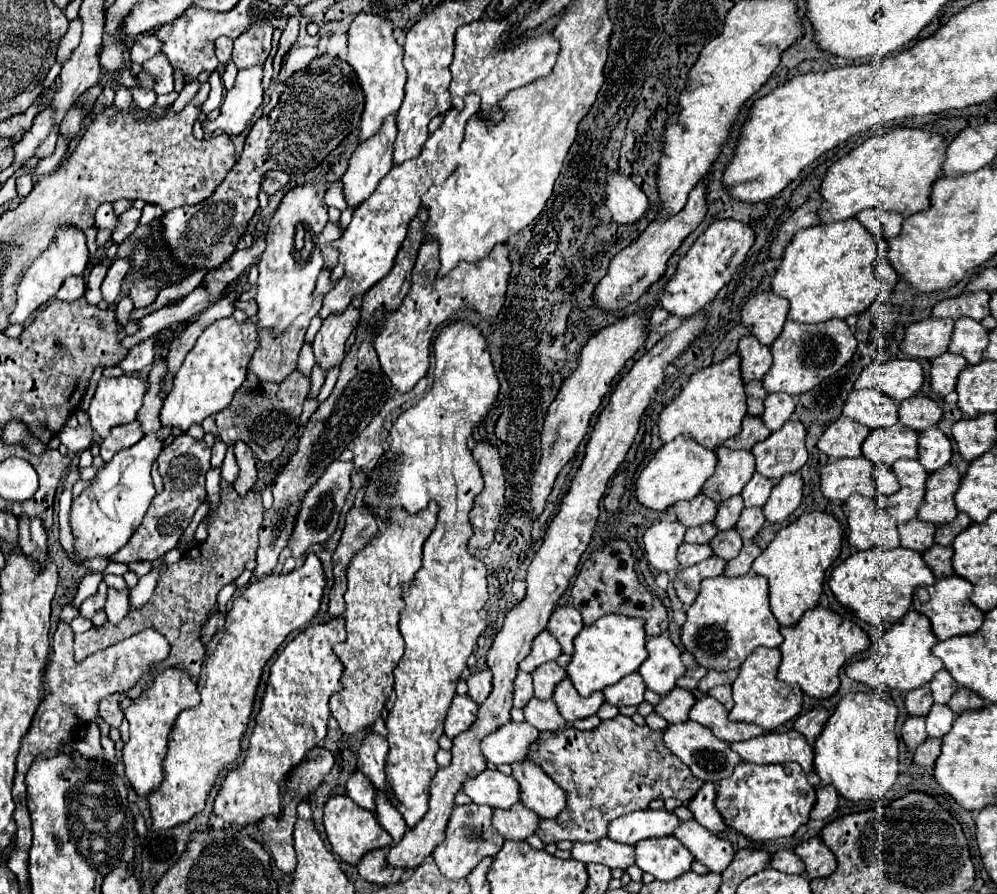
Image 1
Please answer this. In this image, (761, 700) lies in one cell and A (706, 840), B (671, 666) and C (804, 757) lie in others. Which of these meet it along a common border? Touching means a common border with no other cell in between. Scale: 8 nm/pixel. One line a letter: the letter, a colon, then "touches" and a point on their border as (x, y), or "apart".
A: apart
B: apart
C: touches (774, 730)

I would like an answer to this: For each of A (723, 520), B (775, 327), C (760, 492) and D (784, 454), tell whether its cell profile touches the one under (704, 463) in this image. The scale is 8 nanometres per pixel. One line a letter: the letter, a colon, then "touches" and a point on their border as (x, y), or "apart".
A: apart
B: apart
C: apart
D: apart

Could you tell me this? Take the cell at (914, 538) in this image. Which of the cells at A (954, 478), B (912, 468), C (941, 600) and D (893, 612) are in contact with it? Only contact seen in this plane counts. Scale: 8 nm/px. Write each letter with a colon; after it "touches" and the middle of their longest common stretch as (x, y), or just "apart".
A: touches (927, 521)
B: touches (908, 520)
C: apart
D: touches (910, 549)

